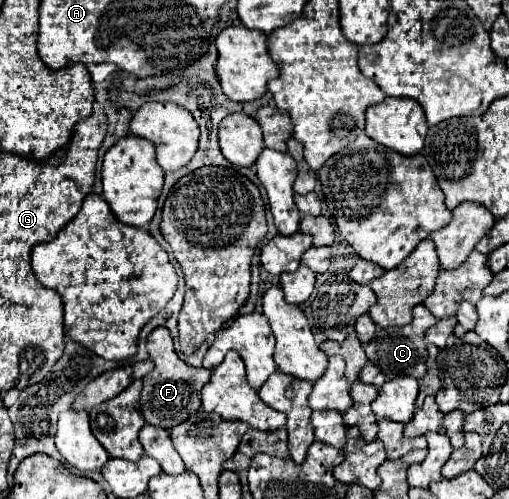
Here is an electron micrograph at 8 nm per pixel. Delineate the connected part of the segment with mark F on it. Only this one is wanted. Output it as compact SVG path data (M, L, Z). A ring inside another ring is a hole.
M155 328L147 338L147 350L155 368L143 376L143 390L141 390L141 412L147 424L171 430L173 426L185 422L191 414L201 410L201 390L211 378L211 370L207 368L193 368L179 360L173 348L173 338L167 328Z

